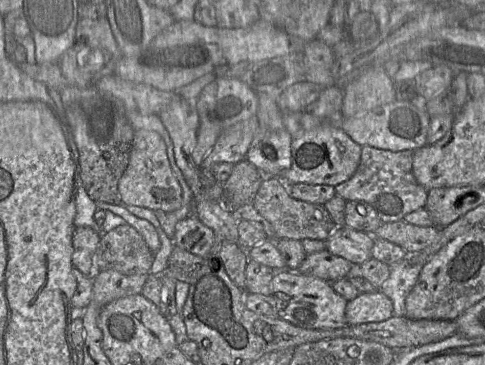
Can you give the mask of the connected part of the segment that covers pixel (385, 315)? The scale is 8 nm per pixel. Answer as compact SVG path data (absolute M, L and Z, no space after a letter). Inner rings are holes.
M380 290L360 293L347 302L345 317L347 325L381 322L393 316L393 304Z

